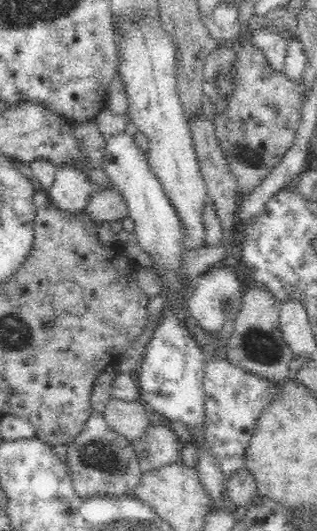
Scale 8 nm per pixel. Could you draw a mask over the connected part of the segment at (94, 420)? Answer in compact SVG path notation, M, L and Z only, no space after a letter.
M92 414L82 424L80 434L72 438L70 442L56 448L60 456L64 456L64 462L68 464L68 470L72 474L72 484L78 494L126 494L132 496L132 488L140 482L140 460L136 456L132 440L128 440L122 434L122 428L116 428L110 424L106 414Z

